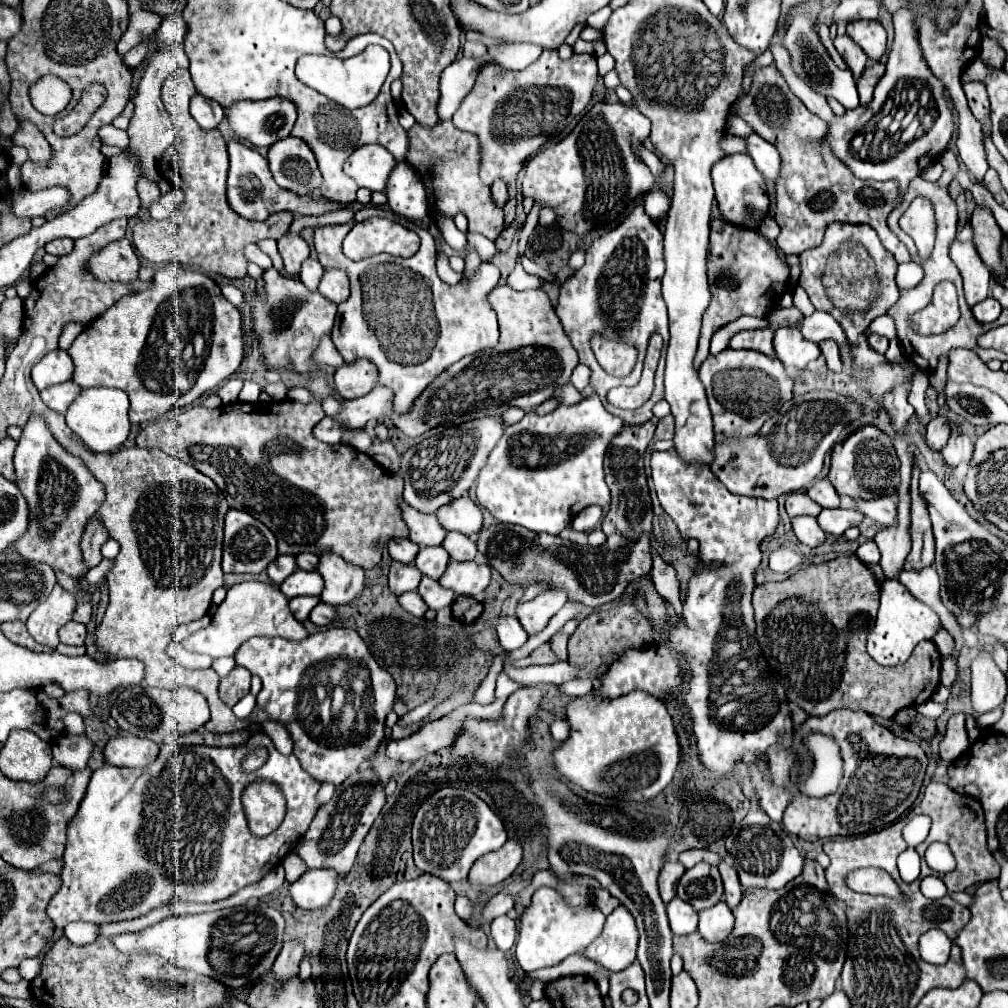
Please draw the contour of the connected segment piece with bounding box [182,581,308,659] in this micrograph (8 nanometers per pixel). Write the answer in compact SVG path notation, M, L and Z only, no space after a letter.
M244 581L238 585L232 585L228 589L226 599L218 605L216 613L212 615L212 623L206 629L196 631L188 639L182 641L182 647L194 653L206 653L214 659L230 655L238 651L238 647L248 641L254 635L266 635L266 637L284 637L290 641L302 641L308 637L308 631L300 621L294 619L292 611L288 609L288 597L280 591L280 587L272 583L262 581Z

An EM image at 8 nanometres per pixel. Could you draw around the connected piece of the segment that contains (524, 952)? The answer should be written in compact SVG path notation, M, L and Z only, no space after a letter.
M538 887L532 895L532 905L520 917L520 937L516 943L516 961L520 967L530 973L542 967L552 967L564 961L568 955L578 949L588 947L592 937L598 935L596 929L602 929L604 915L598 907L592 909L572 909L552 887Z

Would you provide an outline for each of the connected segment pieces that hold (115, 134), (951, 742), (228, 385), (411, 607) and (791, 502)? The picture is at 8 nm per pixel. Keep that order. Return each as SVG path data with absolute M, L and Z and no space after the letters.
M104 125L100 131L98 131L100 139L104 145L114 145L114 147L120 147L120 149L126 149L128 147L128 133L122 131L122 129L116 129L114 125Z
M956 713L948 719L948 729L946 729L946 737L940 743L940 757L948 763L960 759L964 755L964 751L968 751L970 741L964 729L964 715Z
M228 379L226 383L222 383L218 387L218 395L224 401L224 405L230 405L230 403L238 401L240 389L242 389L242 379Z
M408 591L408 593L400 595L398 601L400 601L400 605L402 605L408 613L412 613L414 617L424 617L424 613L428 611L428 605L424 605L424 599L422 599L420 593L416 593L416 591Z
M796 491L796 493L790 493L786 497L786 511L790 517L798 517L798 515L812 515L816 517L822 507L816 505L816 501L812 501L806 493L802 491Z

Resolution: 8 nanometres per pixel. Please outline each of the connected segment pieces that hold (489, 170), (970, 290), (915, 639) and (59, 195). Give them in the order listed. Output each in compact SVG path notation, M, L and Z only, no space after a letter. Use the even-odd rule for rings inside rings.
M544 49L532 65L522 71L504 71L502 77L500 65L482 67L474 89L464 97L452 119L458 129L480 137L482 181L492 185L498 177L506 183L516 179L522 165L532 159L550 137L558 135L586 109L592 101L596 83L596 57L588 53L574 53L570 59L560 59L556 49Z
M958 241L950 245L950 257L962 273L964 279L964 295L968 305L976 305L988 297L990 289L990 271L976 253L972 241Z
M886 579L882 583L882 599L880 599L880 609L878 609L878 619L874 623L872 633L868 635L868 653L880 665L900 665L910 657L910 653L914 651L914 647L920 641L932 639L940 629L942 629L940 617L932 607L928 607L926 603L916 599L900 581ZM886 623L888 625L892 623L894 627L886 629Z
M50 187L50 189L42 189L42 191L12 191L12 211L18 217L38 217L38 215L46 215L52 209L62 209L68 205L70 201L70 193L64 187Z

